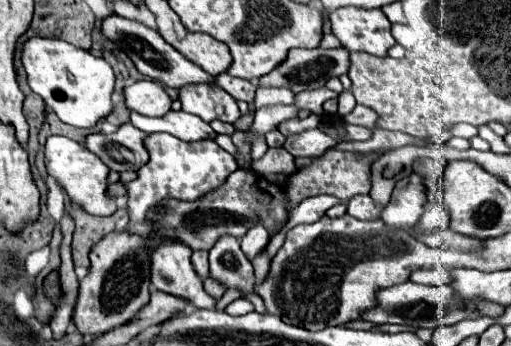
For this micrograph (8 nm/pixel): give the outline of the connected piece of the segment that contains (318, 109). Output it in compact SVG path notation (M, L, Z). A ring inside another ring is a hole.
M327 87L311 89L311 91L299 93L295 105L301 107L301 109L309 109L309 111L321 115L321 113L323 113L323 107L321 107L321 105L323 105L327 99L333 99L333 97L337 97L337 93L335 93L335 91L329 91Z

